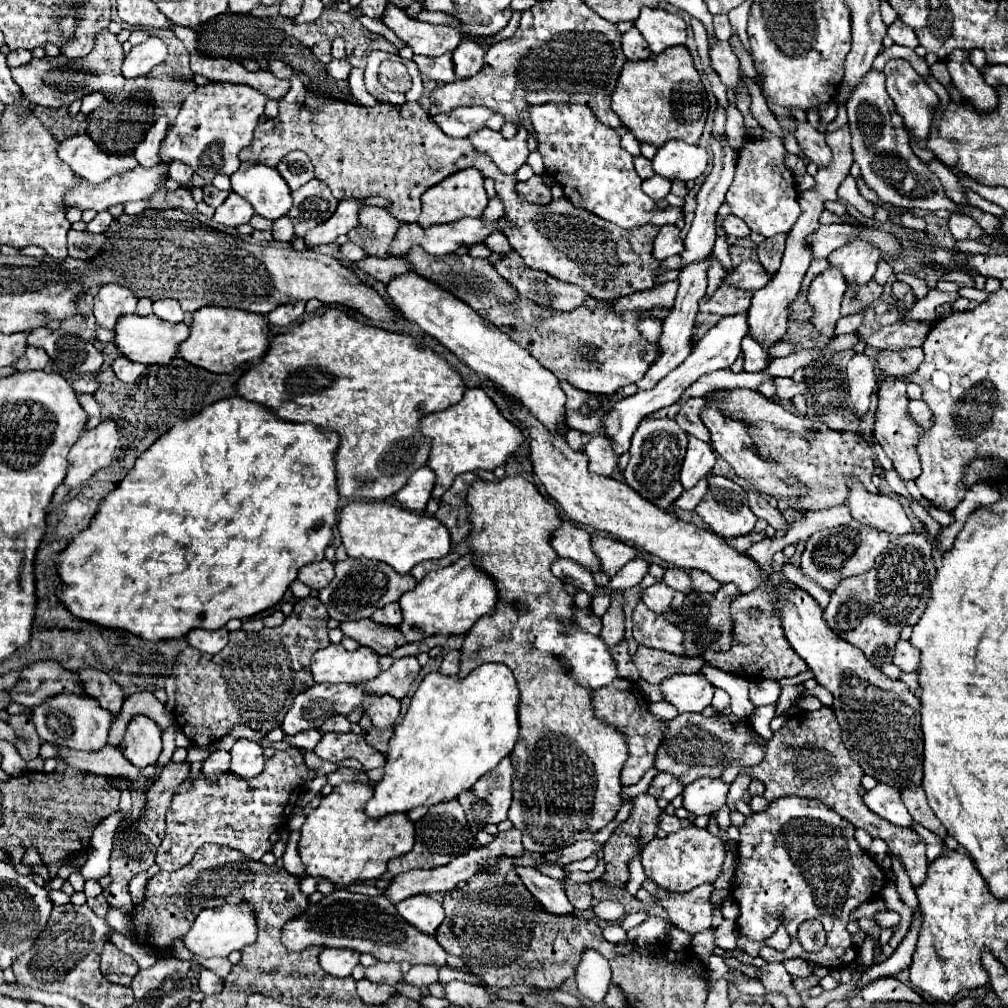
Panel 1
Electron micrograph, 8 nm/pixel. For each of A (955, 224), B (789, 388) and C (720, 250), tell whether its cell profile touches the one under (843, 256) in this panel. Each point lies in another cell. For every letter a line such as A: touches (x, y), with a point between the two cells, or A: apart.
A: apart
B: apart
C: apart

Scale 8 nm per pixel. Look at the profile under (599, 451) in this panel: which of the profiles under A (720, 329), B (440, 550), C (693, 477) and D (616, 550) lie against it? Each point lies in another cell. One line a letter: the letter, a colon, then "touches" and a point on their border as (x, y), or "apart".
A: touches (612, 442)
B: apart
C: apart
D: apart

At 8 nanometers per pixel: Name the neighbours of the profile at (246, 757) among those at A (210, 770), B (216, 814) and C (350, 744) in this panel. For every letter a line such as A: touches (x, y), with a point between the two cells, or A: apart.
A: touches (230, 761)
B: touches (247, 777)
C: apart

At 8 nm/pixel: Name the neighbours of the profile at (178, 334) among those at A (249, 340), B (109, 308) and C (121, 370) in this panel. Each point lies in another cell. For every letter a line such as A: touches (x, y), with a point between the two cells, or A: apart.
A: touches (184, 340)
B: touches (121, 317)
C: touches (135, 361)

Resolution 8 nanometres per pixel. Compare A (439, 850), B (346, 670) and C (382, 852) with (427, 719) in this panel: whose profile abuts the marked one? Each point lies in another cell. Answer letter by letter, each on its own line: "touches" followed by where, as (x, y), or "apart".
A: touches (442, 801)
B: apart
C: touches (383, 815)

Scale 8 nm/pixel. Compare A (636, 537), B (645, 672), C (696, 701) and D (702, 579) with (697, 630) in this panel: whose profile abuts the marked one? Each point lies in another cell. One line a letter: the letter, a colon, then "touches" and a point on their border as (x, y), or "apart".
A: touches (734, 585)
B: touches (692, 656)
C: apart
D: touches (708, 592)

